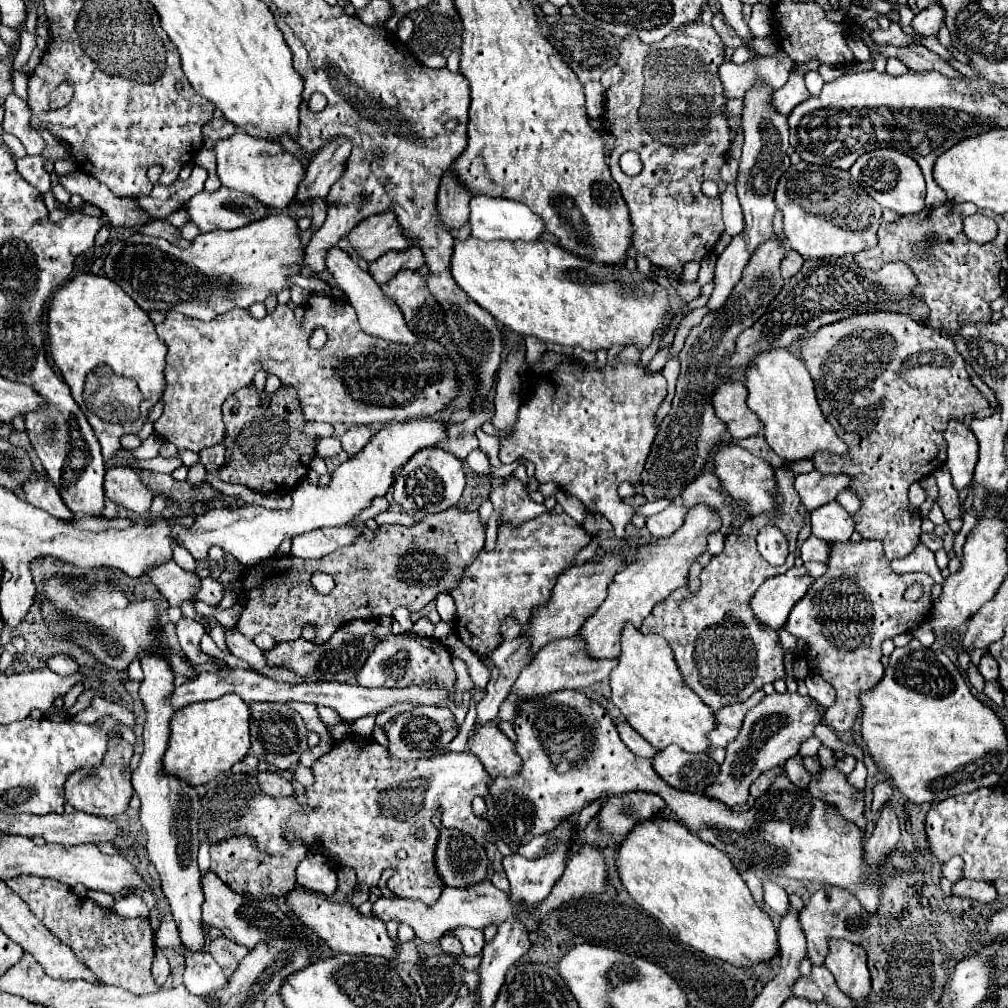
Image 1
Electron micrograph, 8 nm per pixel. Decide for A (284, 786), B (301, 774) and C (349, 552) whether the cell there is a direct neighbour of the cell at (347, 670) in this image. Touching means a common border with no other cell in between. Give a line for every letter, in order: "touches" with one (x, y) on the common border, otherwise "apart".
A: apart
B: apart
C: touches (329, 638)

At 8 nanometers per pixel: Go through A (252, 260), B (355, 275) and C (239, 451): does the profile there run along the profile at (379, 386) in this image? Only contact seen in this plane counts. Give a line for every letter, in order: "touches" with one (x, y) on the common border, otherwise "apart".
A: touches (202, 319)
B: touches (373, 335)
C: touches (222, 411)

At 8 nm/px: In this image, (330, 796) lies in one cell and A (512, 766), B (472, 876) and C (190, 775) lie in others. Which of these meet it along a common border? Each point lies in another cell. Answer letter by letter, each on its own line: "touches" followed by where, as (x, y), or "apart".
A: touches (480, 762)
B: touches (434, 859)
C: touches (218, 777)

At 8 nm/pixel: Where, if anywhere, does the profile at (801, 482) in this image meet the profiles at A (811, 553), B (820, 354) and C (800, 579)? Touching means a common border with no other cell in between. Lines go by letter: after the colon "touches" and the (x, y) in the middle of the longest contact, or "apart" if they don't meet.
A: apart
B: touches (836, 472)
C: apart

